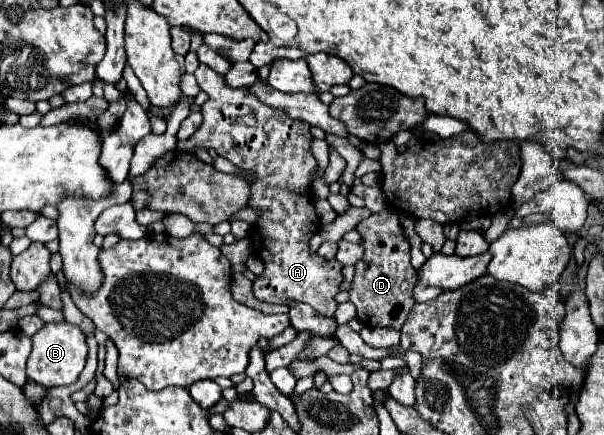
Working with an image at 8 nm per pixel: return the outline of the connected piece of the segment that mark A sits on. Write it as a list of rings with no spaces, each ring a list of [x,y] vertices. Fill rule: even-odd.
[[[199,65],[195,71],[195,77],[199,81],[199,87],[209,95],[209,101],[201,107],[201,113],[203,113],[201,127],[195,131],[195,135],[191,139],[179,141],[177,149],[181,149],[181,151],[193,151],[195,147],[215,149],[217,155],[229,159],[235,167],[241,169],[239,177],[249,181],[251,199],[249,199],[247,207],[259,211],[259,219],[255,223],[257,231],[251,231],[251,249],[253,249],[253,255],[257,255],[265,265],[265,271],[261,273],[261,277],[257,277],[253,281],[253,295],[259,301],[267,301],[267,303],[281,303],[281,305],[307,303],[319,315],[335,317],[335,311],[337,311],[335,295],[339,293],[339,287],[343,283],[343,273],[341,273],[343,265],[339,265],[337,261],[327,261],[323,257],[319,259],[315,253],[309,251],[309,241],[321,227],[317,213],[315,213],[315,205],[313,205],[313,201],[309,201],[309,197],[311,197],[309,181],[311,181],[311,173],[317,169],[317,161],[311,153],[313,137],[309,133],[309,125],[305,121],[295,121],[295,119],[287,117],[283,111],[277,111],[277,109],[271,109],[271,107],[259,103],[259,99],[255,95],[251,95],[247,89],[227,87],[223,81],[223,75],[215,73],[207,65]],[[249,113],[255,115],[255,127],[237,123],[239,117],[245,117]]]

